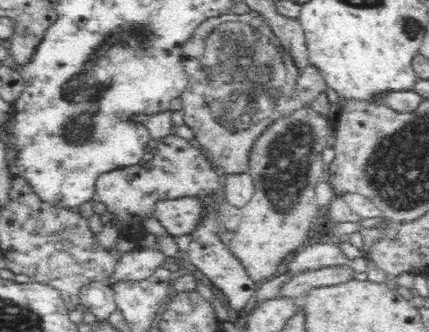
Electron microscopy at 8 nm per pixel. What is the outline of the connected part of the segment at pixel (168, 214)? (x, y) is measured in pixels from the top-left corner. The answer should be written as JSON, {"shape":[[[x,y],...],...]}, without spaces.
{"shape":[[[178,197],[177,199],[166,199],[155,202],[151,217],[156,219],[161,228],[170,236],[184,236],[190,234],[197,225],[201,214],[203,213],[203,204],[198,197]]]}

